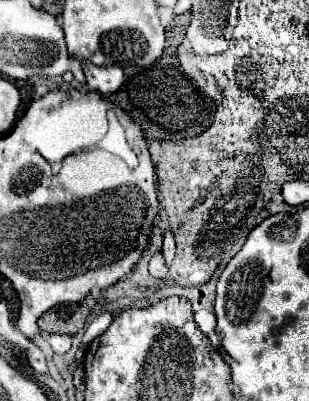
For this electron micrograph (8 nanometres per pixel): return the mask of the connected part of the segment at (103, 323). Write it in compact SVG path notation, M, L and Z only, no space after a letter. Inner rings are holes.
M100 314L100 316L86 328L86 332L84 332L84 336L82 336L80 348L86 348L94 338L98 338L98 336L110 326L110 322L112 322L112 314Z

